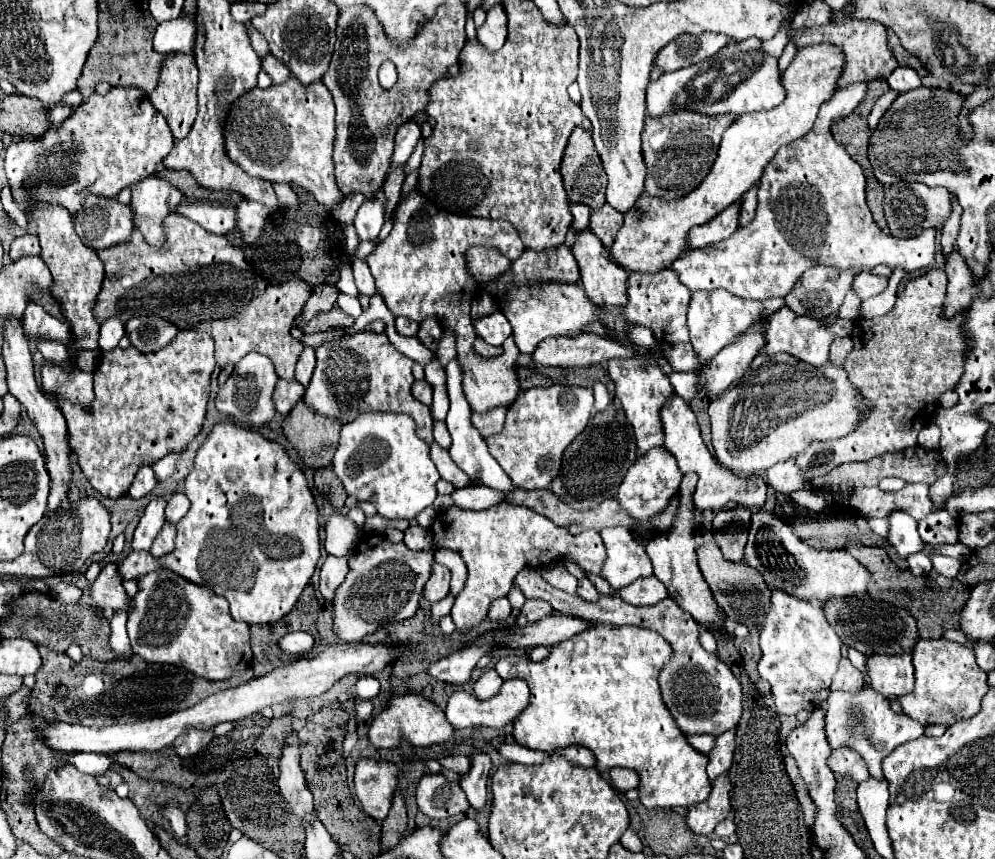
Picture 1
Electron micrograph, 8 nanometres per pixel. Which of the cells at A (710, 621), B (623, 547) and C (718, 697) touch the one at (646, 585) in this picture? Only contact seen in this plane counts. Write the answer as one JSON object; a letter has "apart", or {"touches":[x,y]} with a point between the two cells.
{"A":{"touches":[663,584]},"B":{"touches":[636,580]},"C":{"touches":[638,604]}}

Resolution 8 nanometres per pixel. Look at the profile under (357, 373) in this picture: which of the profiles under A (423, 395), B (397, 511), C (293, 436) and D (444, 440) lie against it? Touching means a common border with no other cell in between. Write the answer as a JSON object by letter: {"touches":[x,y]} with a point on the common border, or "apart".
{"A":{"touches":[415,397]},"B":{"touches":[395,412]},"C":{"touches":[321,413]},"D":{"touches":[433,429]}}

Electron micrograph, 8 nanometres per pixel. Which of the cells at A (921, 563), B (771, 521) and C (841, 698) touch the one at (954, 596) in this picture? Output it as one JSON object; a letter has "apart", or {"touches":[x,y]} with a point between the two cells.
{"A":{"touches":[916,574]},"B":{"touches":[862,565]},"C":"apart"}

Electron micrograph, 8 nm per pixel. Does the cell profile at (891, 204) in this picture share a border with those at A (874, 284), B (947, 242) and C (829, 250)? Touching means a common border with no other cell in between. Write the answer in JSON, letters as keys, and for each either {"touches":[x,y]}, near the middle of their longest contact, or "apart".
{"A":"apart","B":{"touches":[950,211]},"C":{"touches":[915,235]}}

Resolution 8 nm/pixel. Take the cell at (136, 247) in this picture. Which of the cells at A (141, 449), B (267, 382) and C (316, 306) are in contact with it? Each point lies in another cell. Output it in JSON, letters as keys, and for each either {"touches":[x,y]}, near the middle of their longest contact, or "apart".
{"A":{"touches":[210,335]},"B":{"touches":[261,354]},"C":{"touches":[305,303]}}

